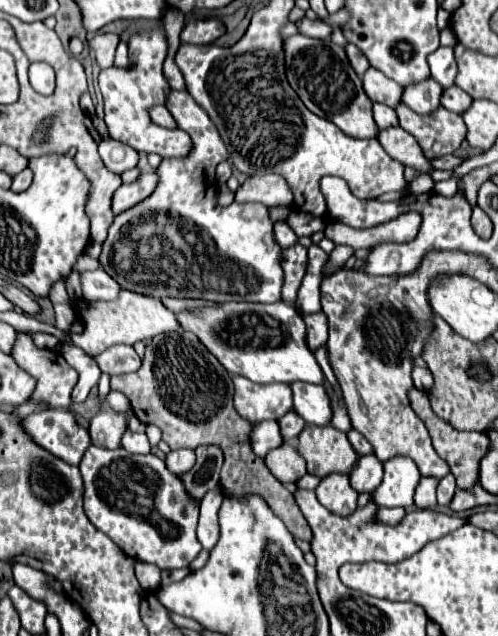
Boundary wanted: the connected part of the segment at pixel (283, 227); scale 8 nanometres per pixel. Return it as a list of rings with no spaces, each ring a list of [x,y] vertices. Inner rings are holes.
[[[275,222],[275,238],[281,244],[281,248],[293,246],[297,242],[297,234],[291,230],[287,222]]]

